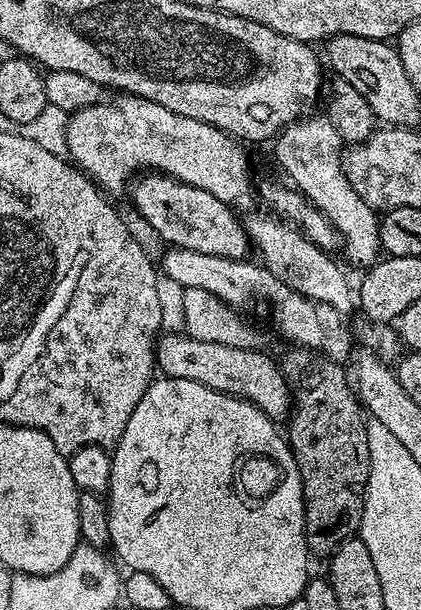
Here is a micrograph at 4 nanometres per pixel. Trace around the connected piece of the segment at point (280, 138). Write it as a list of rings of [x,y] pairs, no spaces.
[[[316,113],[296,119],[276,135],[276,162],[284,169],[283,177],[313,206],[317,206],[325,220],[336,229],[345,256],[354,265],[367,268],[382,254],[380,218],[377,211],[372,210],[358,192],[354,192],[354,184],[346,178],[338,128],[330,124],[327,113]]]

